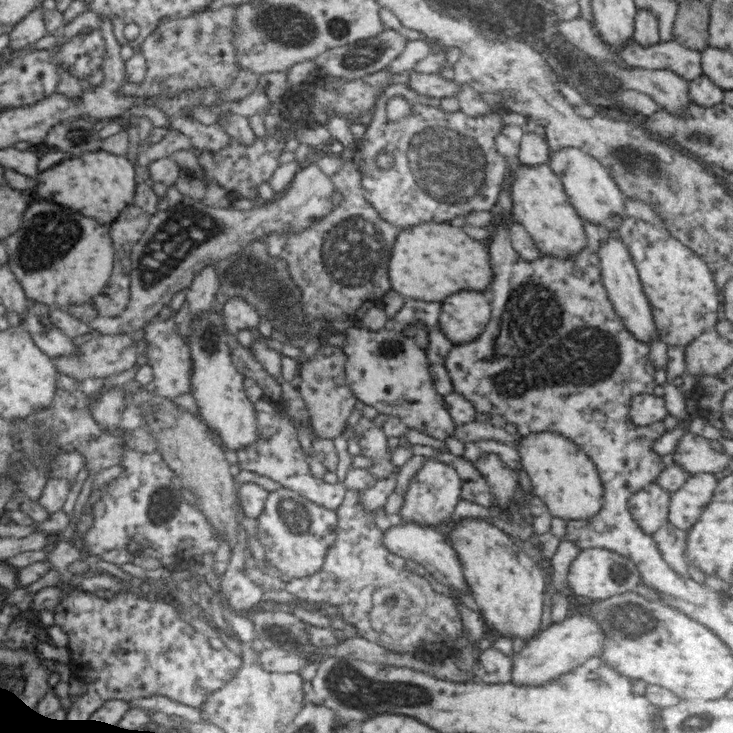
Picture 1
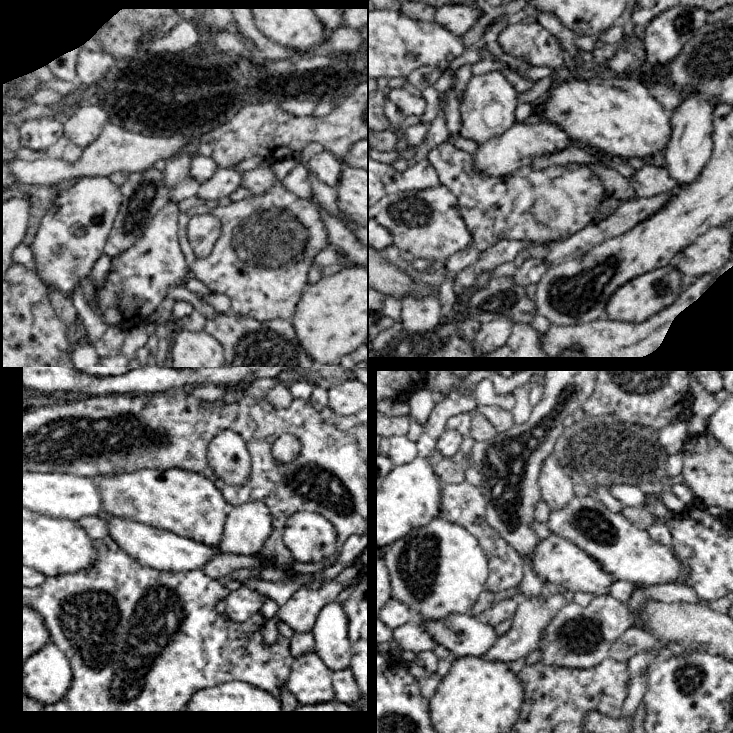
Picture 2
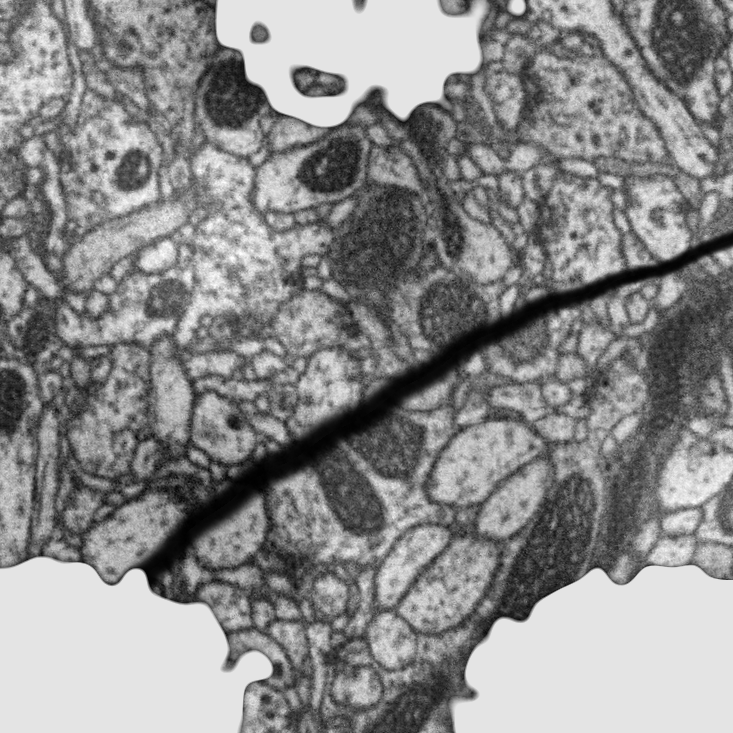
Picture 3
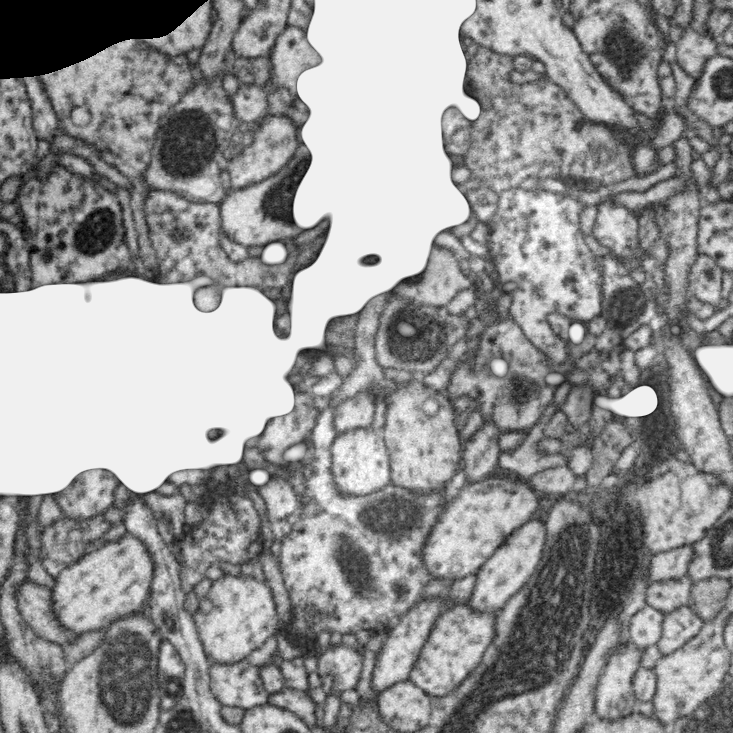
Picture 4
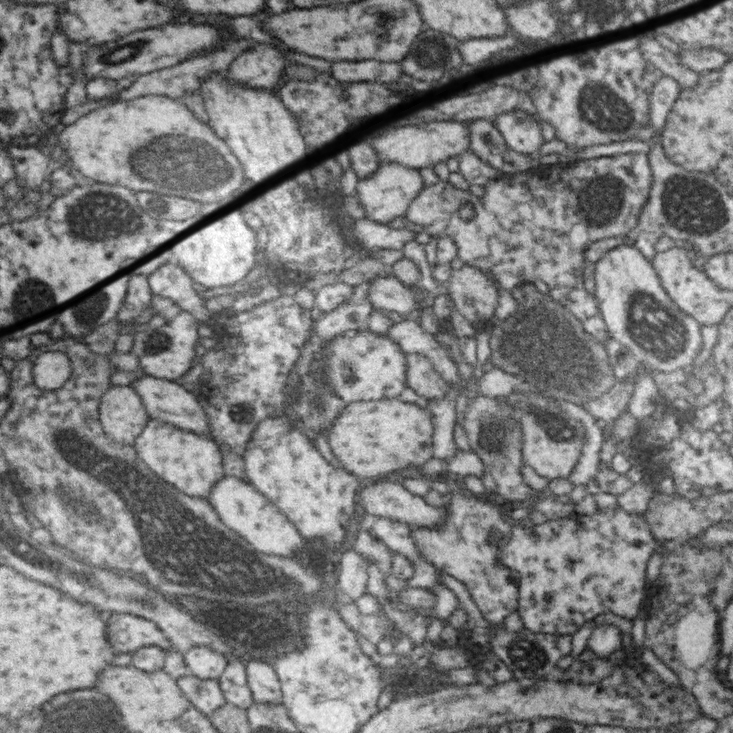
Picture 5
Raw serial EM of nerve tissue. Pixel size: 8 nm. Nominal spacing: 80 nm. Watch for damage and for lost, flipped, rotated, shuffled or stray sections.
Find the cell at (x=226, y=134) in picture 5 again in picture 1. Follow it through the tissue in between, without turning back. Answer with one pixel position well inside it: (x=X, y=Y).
(x=509, y=588)

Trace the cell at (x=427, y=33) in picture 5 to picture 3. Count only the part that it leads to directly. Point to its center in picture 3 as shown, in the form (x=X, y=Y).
(x=33, y=336)

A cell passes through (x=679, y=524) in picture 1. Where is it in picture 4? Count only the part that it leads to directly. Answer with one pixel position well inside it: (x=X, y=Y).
(x=280, y=729)

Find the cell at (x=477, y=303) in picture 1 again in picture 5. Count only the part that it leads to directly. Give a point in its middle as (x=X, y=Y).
(x=366, y=368)

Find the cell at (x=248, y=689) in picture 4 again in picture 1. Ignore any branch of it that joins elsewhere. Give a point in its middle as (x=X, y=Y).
(x=651, y=506)

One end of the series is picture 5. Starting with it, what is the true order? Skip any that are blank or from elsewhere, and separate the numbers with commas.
5, 4, 3, 2, 1

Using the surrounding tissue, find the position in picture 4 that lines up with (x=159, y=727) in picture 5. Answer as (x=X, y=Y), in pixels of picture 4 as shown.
(x=708, y=674)

